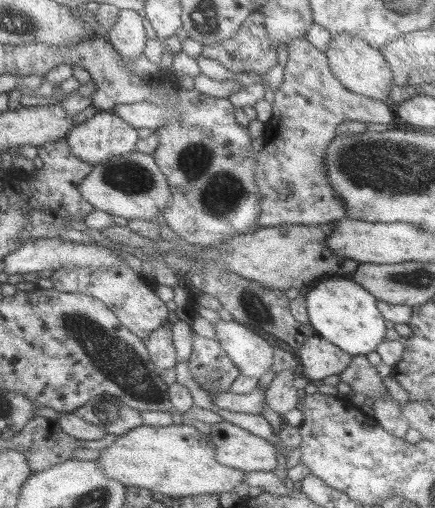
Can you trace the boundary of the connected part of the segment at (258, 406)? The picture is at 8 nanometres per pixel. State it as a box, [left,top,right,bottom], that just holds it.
[211,385,266,415]

